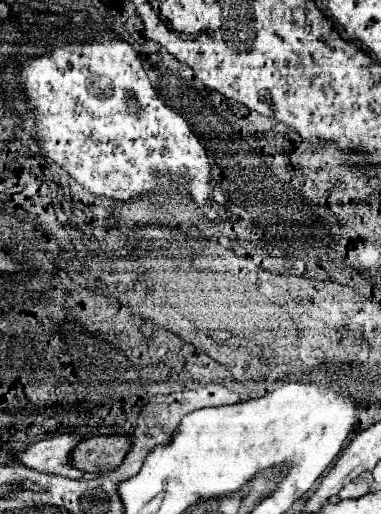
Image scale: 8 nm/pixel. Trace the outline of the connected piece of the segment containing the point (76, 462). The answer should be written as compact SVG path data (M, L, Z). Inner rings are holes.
M102 435L80 441L74 451L70 451L70 459L72 465L84 473L106 473L122 465L128 449L128 435Z

